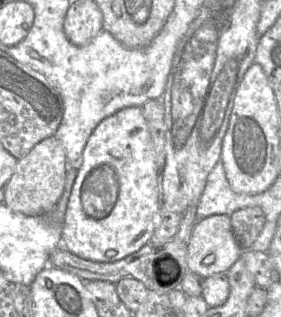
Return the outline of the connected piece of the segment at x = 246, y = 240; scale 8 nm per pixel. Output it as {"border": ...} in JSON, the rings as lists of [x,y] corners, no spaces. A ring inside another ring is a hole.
{"border":[[[246,207],[230,215],[235,238],[244,250],[249,250],[265,225],[265,214],[260,207]]]}

